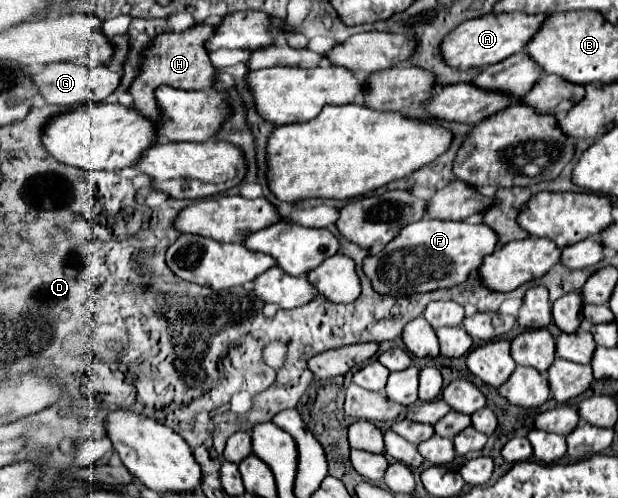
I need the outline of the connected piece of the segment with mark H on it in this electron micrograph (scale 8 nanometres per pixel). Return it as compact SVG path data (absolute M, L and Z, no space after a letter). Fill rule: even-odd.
M198 23L186 31L180 33L162 33L154 39L150 49L146 51L146 59L142 65L142 73L136 77L136 81L130 87L130 93L134 97L134 107L150 119L160 117L160 105L154 97L154 91L158 85L166 83L174 89L184 89L184 91L198 91L198 89L208 89L214 87L216 81L216 67L212 65L206 49L206 41L214 35L214 25L208 23Z

